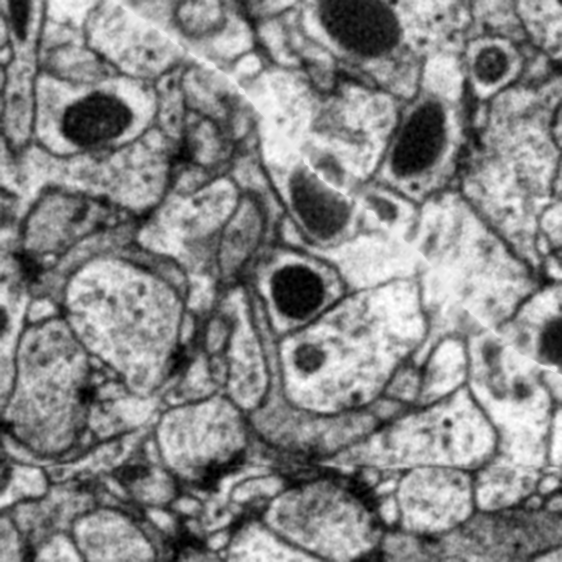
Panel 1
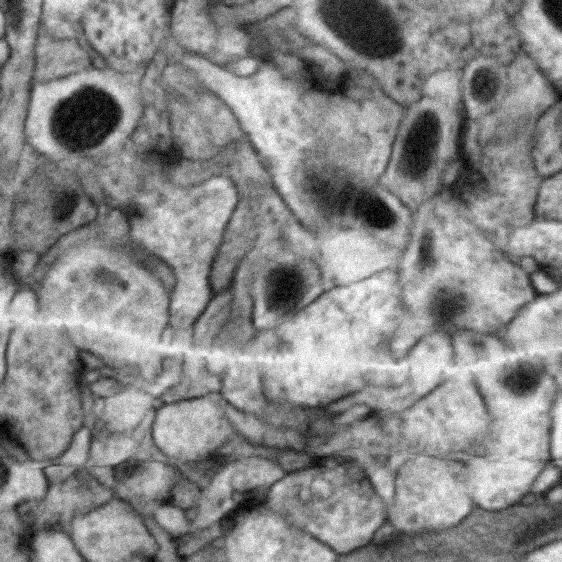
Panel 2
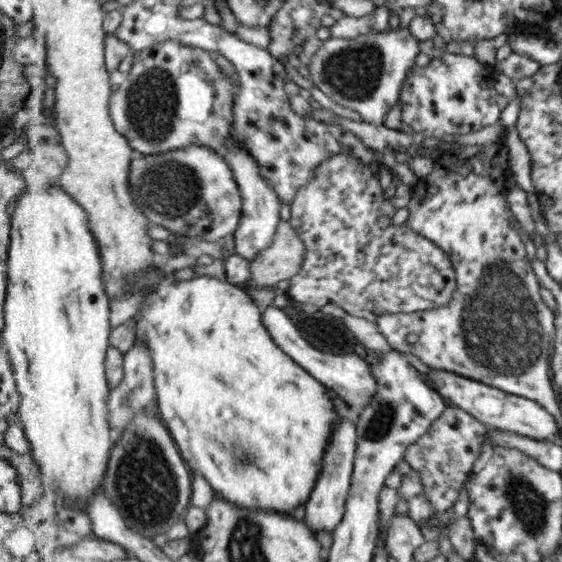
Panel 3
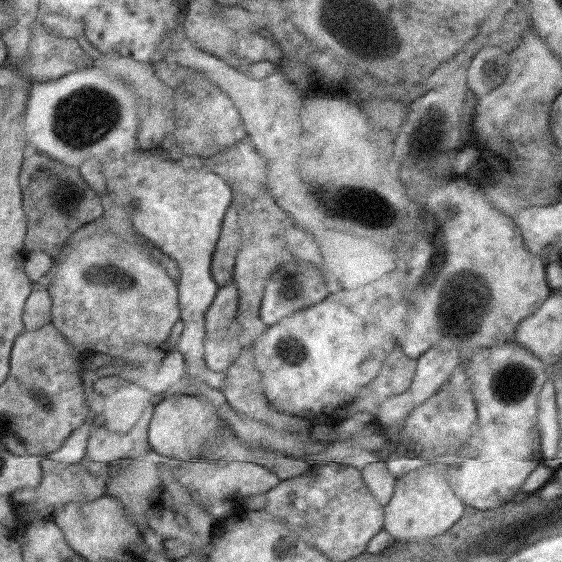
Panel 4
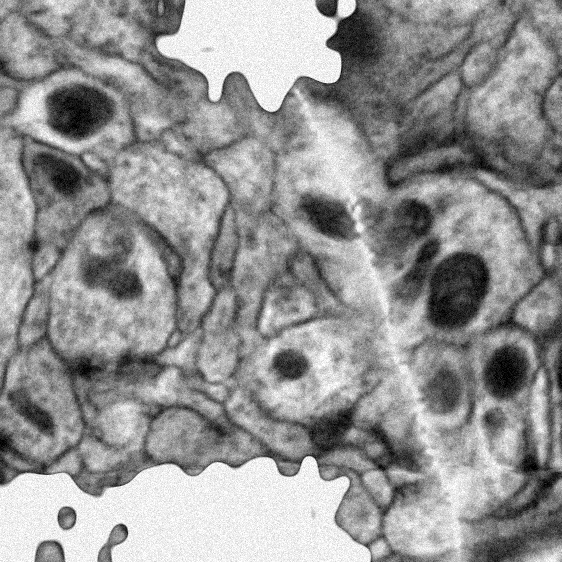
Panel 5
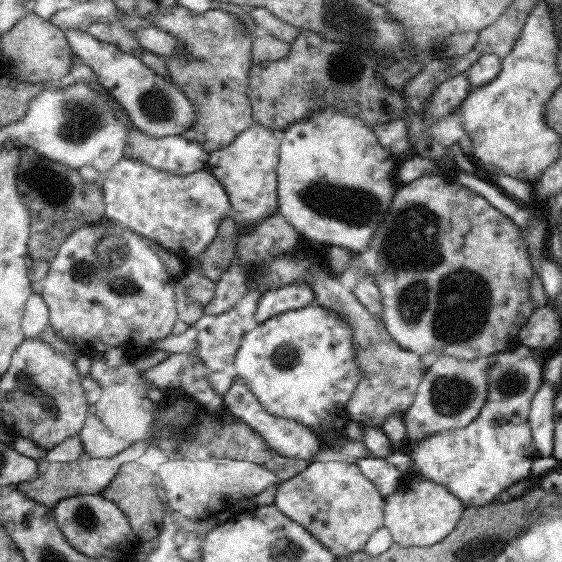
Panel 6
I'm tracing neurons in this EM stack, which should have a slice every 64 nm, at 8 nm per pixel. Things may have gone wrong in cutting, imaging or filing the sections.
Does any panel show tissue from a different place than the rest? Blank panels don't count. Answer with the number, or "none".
3

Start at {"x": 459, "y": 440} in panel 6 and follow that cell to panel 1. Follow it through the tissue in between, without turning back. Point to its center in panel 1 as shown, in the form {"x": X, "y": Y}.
{"x": 504, "y": 385}

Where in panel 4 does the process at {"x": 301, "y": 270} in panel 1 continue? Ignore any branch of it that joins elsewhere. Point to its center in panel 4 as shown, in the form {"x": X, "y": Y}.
{"x": 294, "y": 288}

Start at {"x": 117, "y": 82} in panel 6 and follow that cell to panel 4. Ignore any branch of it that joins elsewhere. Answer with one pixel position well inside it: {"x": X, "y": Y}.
{"x": 157, "y": 115}

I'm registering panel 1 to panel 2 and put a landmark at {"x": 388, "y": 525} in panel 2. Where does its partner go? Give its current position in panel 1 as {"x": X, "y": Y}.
{"x": 390, "y": 537}

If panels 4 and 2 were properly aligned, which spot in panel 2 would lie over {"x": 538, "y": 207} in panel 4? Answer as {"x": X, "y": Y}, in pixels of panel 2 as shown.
{"x": 514, "y": 225}

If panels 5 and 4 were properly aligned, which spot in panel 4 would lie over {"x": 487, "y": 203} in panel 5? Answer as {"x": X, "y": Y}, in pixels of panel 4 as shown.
{"x": 491, "y": 220}

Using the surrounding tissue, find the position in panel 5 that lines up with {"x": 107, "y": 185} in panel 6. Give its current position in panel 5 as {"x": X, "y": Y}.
{"x": 110, "y": 172}

